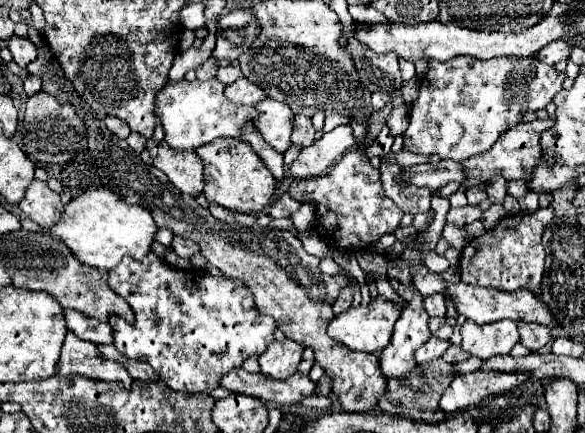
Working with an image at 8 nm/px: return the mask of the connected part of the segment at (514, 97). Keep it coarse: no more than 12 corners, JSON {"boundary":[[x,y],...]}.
{"boundary":[[536,57],[430,61],[404,149],[464,161],[564,71]]}

